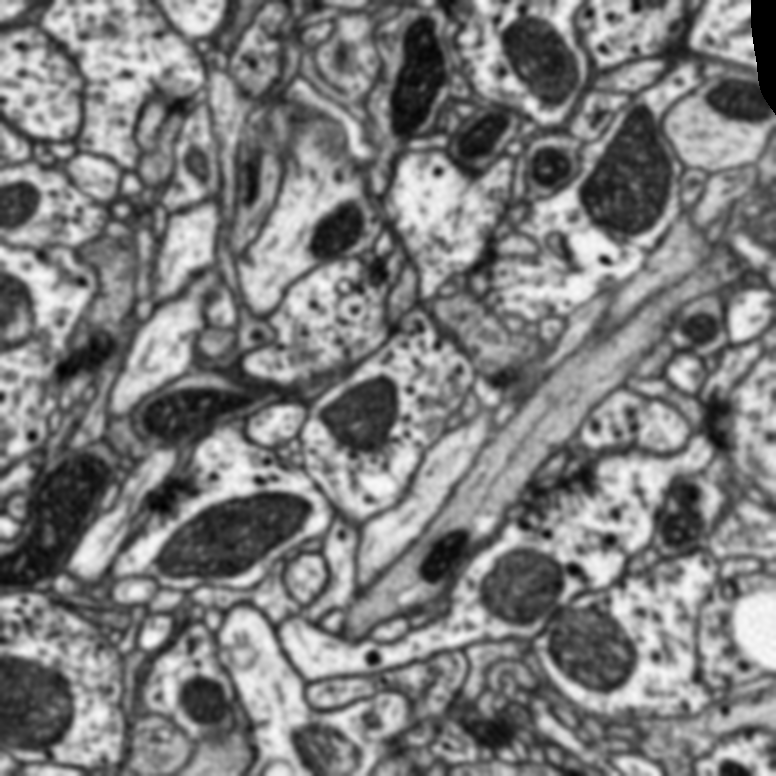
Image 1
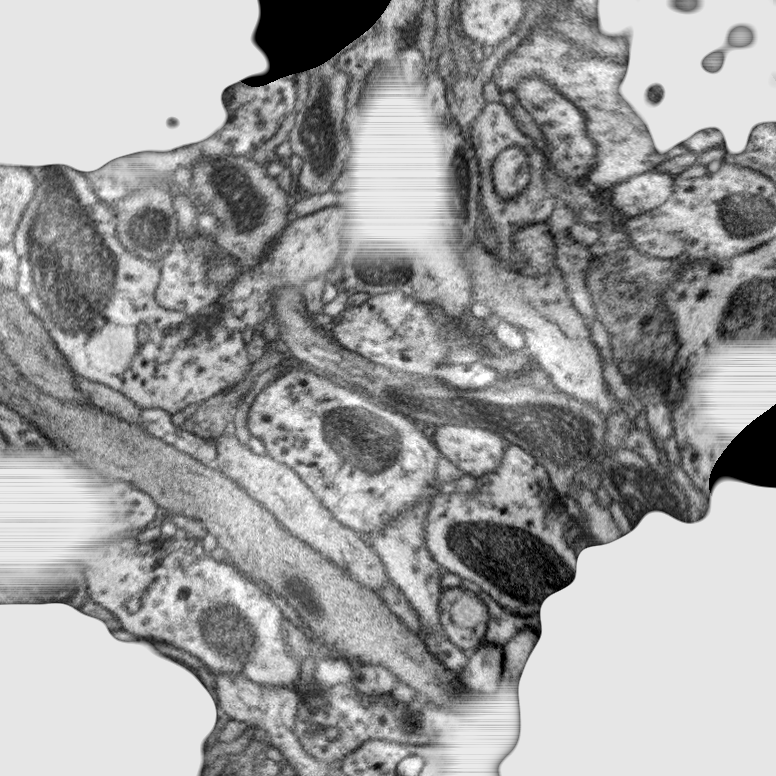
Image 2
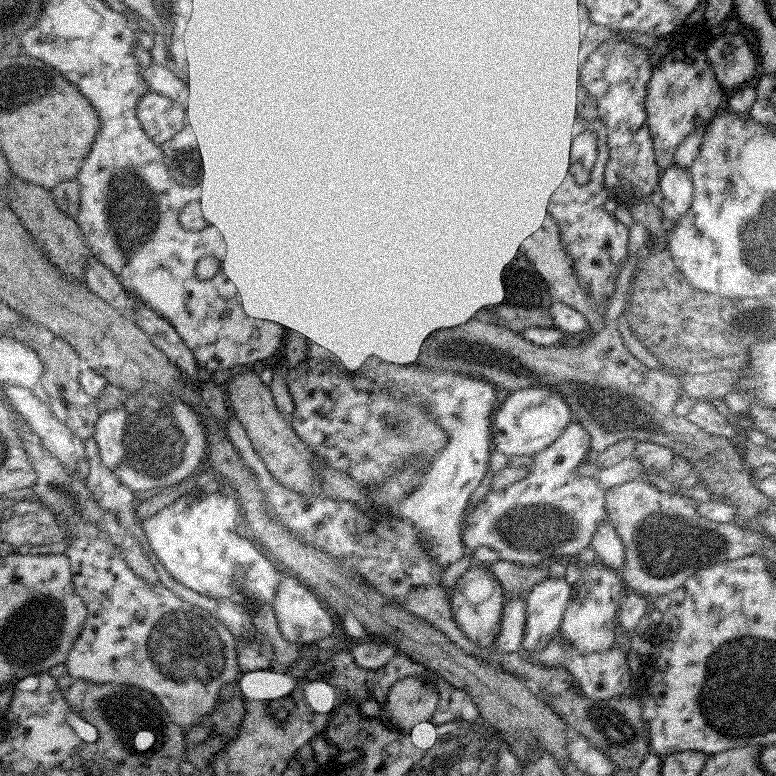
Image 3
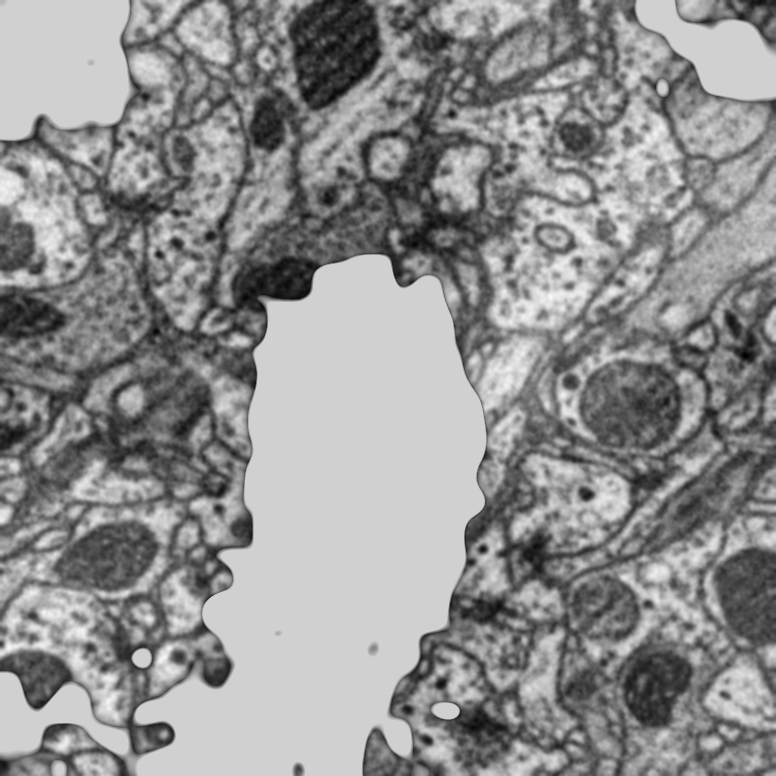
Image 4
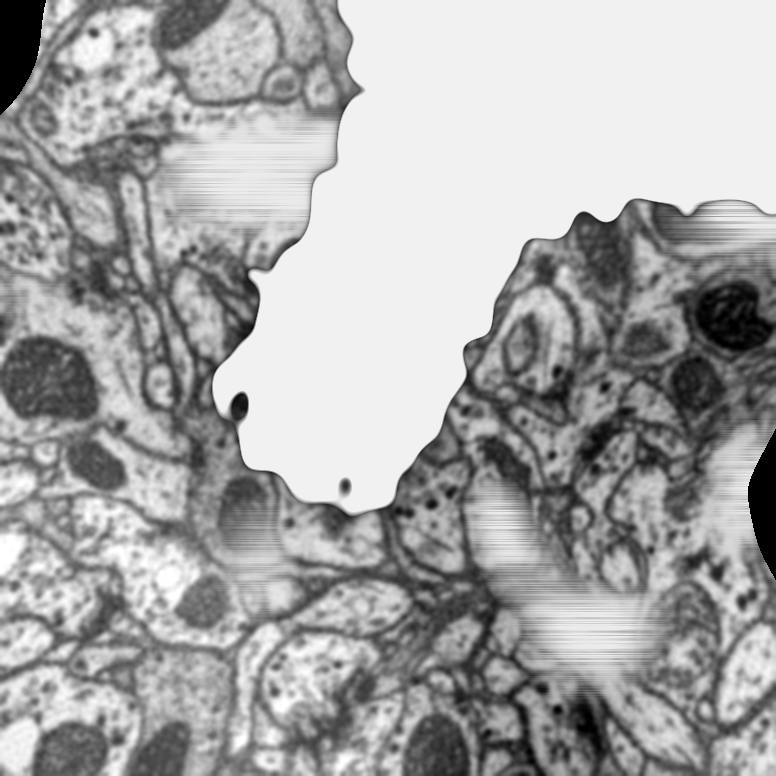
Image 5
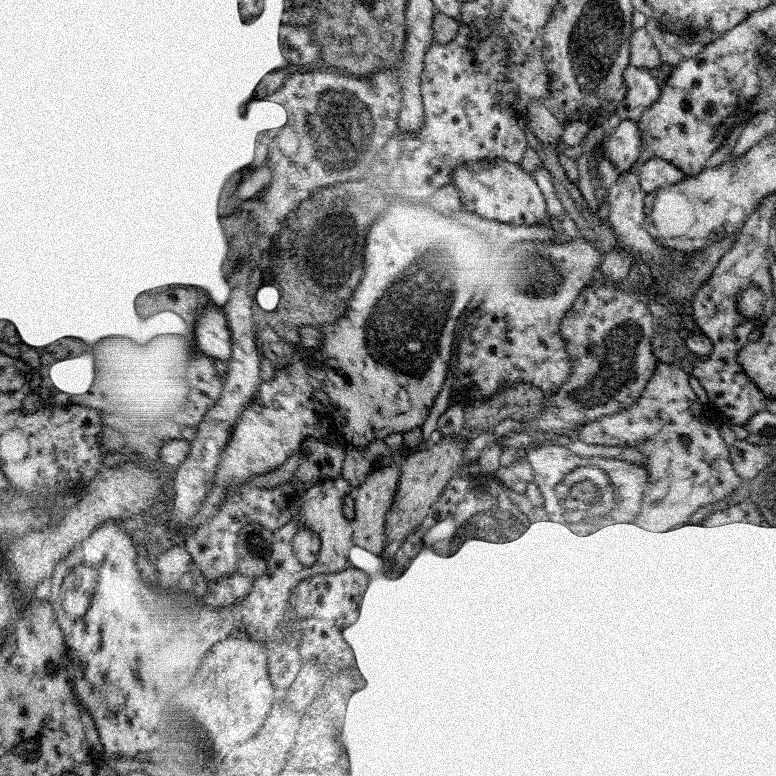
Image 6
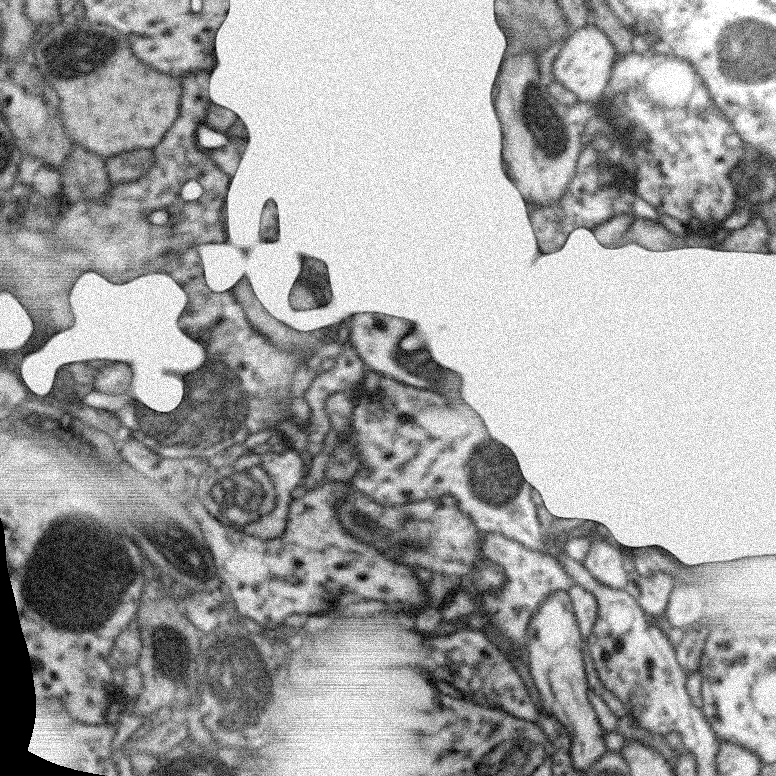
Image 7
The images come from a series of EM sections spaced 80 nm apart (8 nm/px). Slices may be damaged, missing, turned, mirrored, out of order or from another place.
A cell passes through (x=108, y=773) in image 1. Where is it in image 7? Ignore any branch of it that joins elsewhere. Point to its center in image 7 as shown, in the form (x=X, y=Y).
(x=739, y=766)

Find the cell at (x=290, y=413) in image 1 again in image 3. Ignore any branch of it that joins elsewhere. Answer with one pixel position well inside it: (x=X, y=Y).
(x=530, y=421)

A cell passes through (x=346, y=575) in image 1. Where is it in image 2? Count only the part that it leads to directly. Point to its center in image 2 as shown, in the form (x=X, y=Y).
(x=409, y=564)

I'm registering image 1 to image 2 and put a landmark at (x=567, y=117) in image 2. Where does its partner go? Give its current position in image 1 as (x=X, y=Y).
(x=145, y=111)

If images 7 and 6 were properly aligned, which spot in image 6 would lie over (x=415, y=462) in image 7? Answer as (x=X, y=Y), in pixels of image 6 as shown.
(x=526, y=351)

